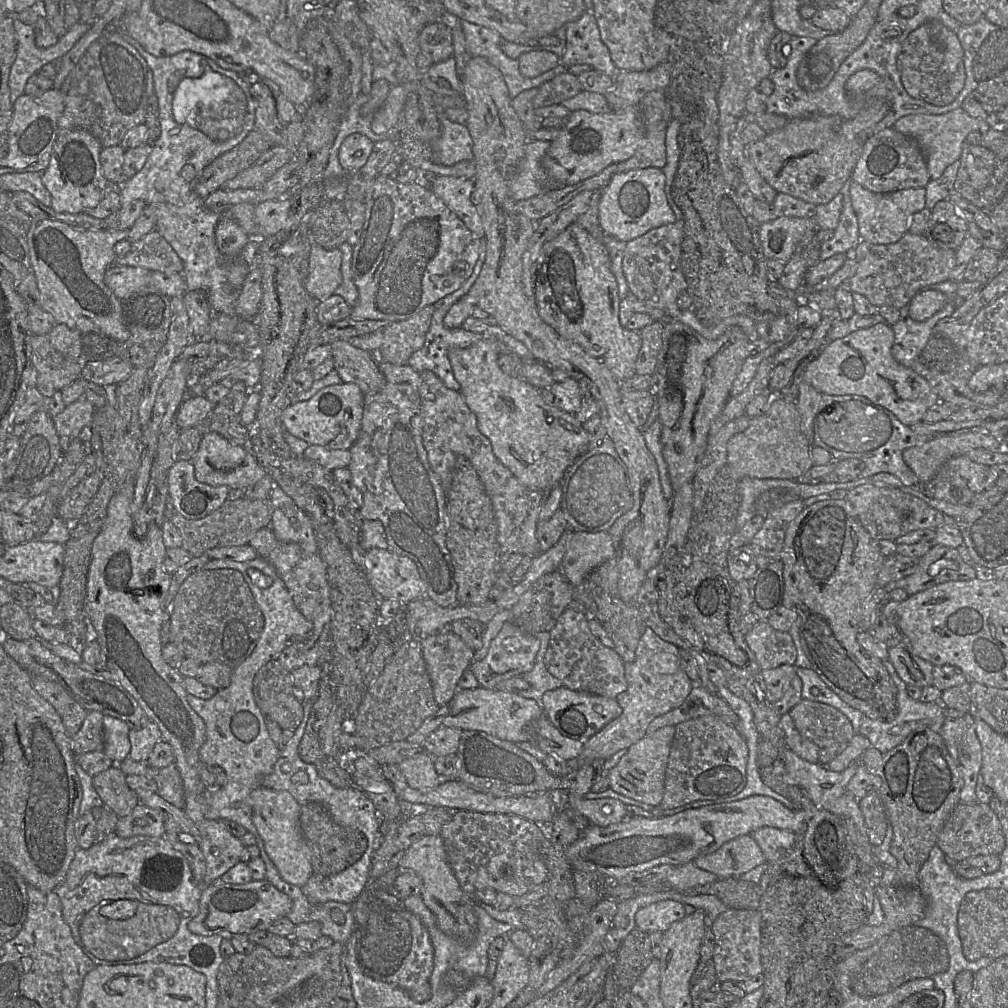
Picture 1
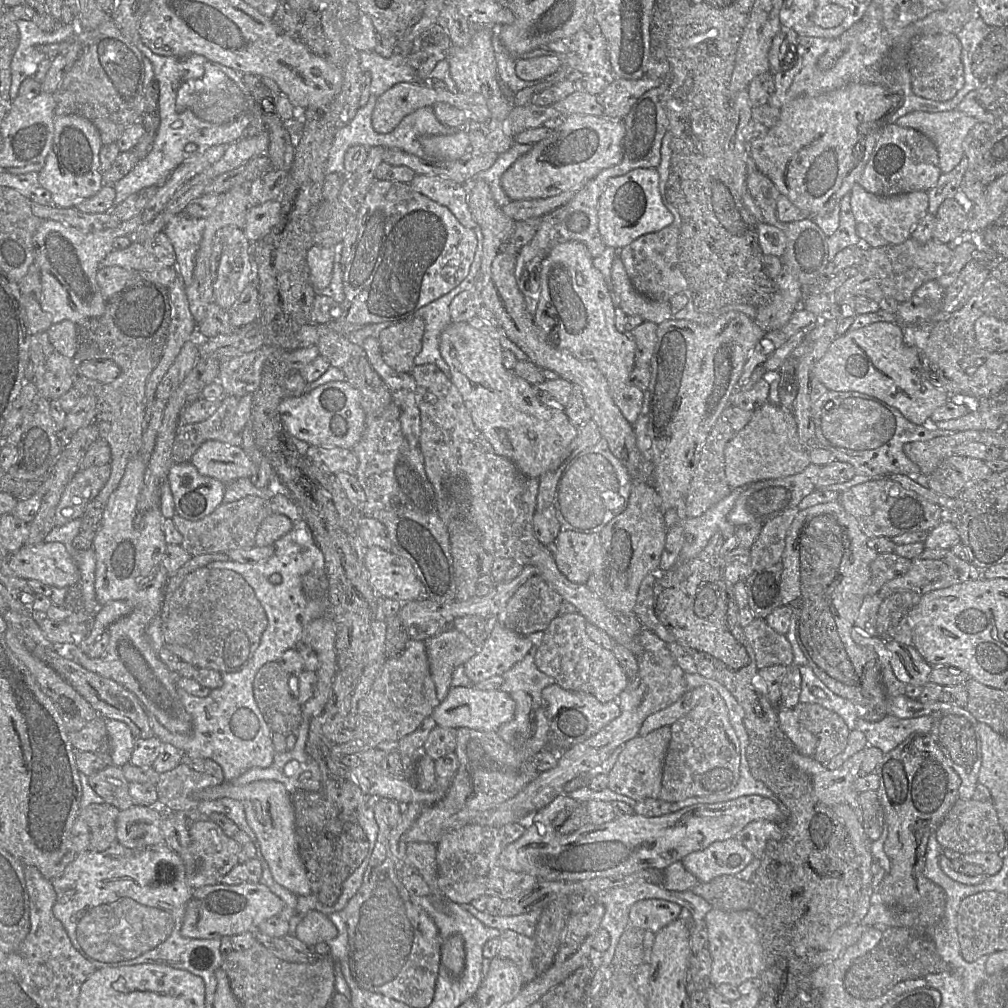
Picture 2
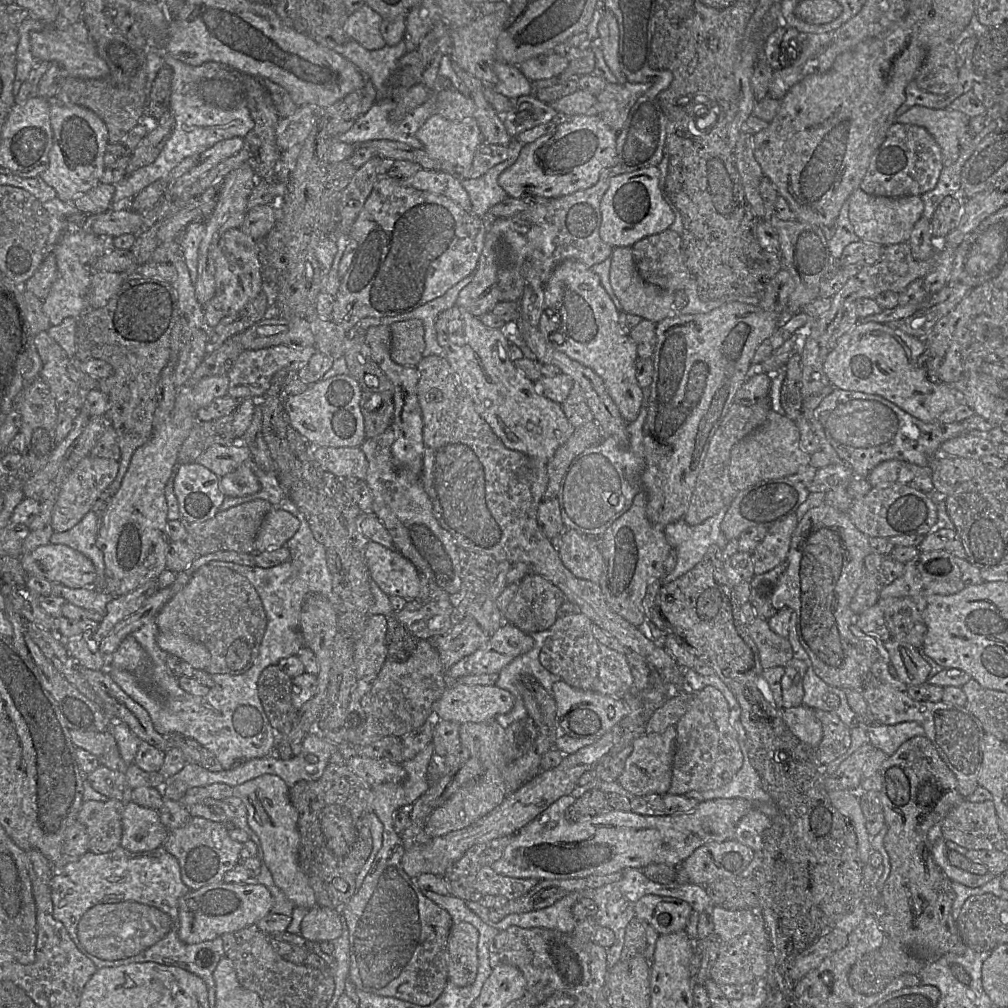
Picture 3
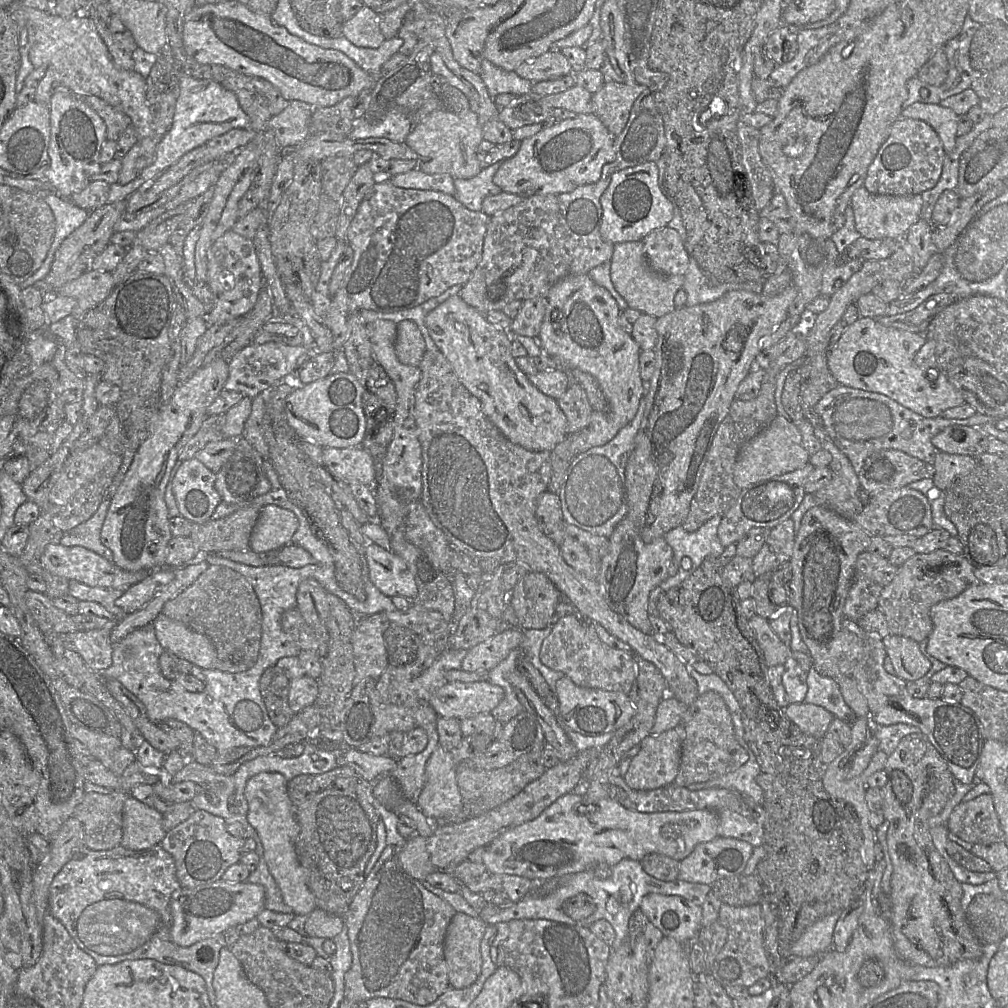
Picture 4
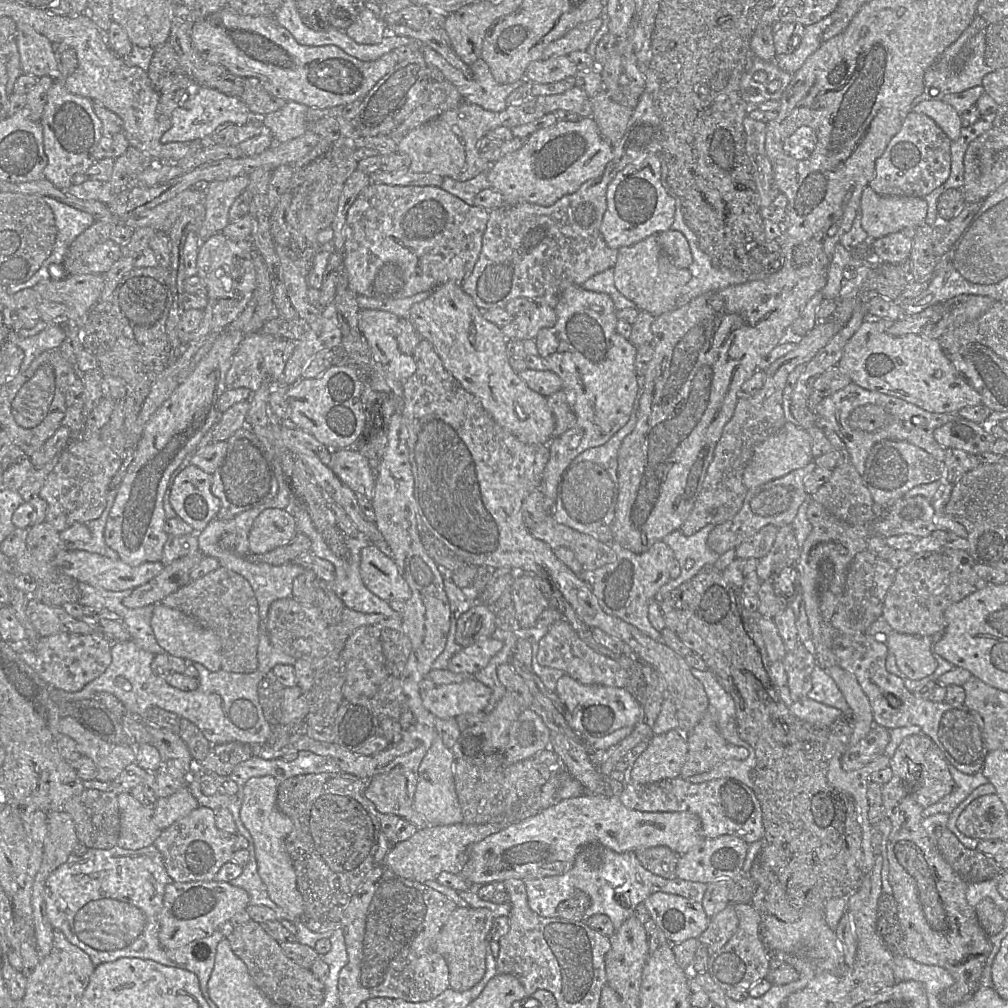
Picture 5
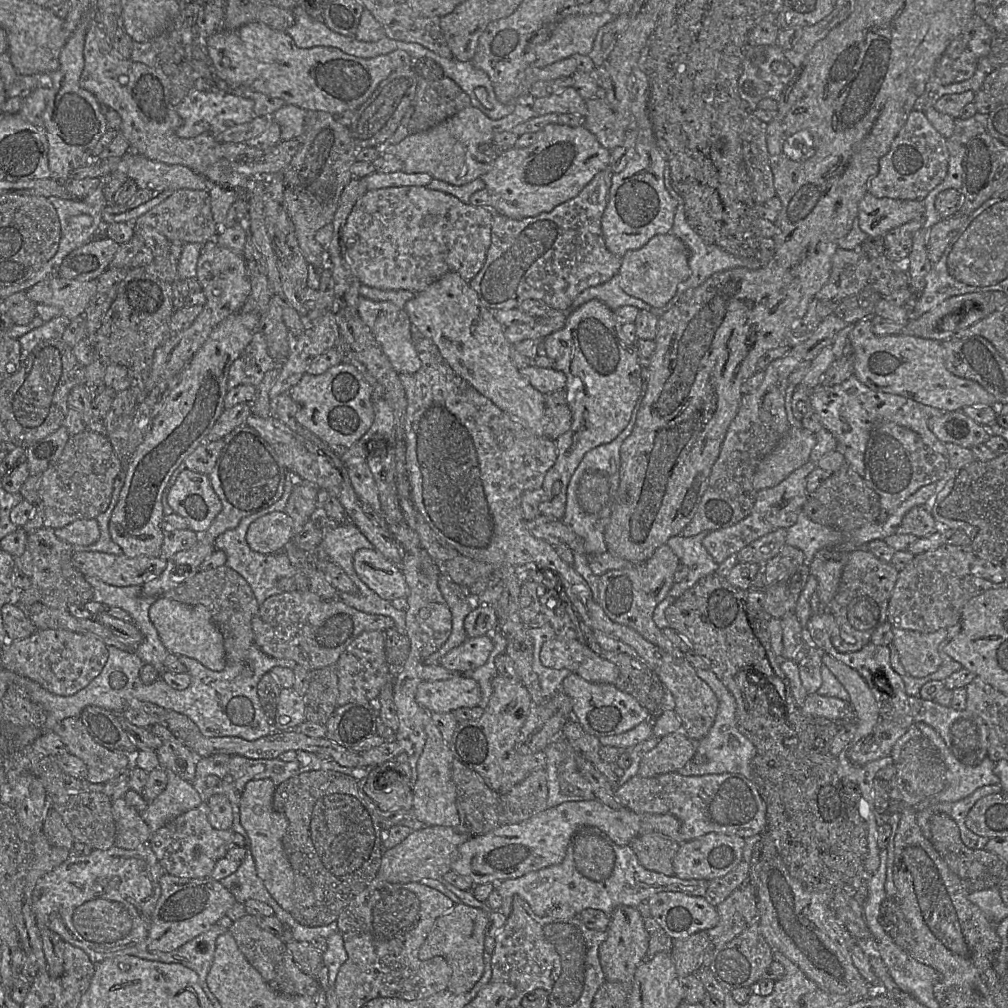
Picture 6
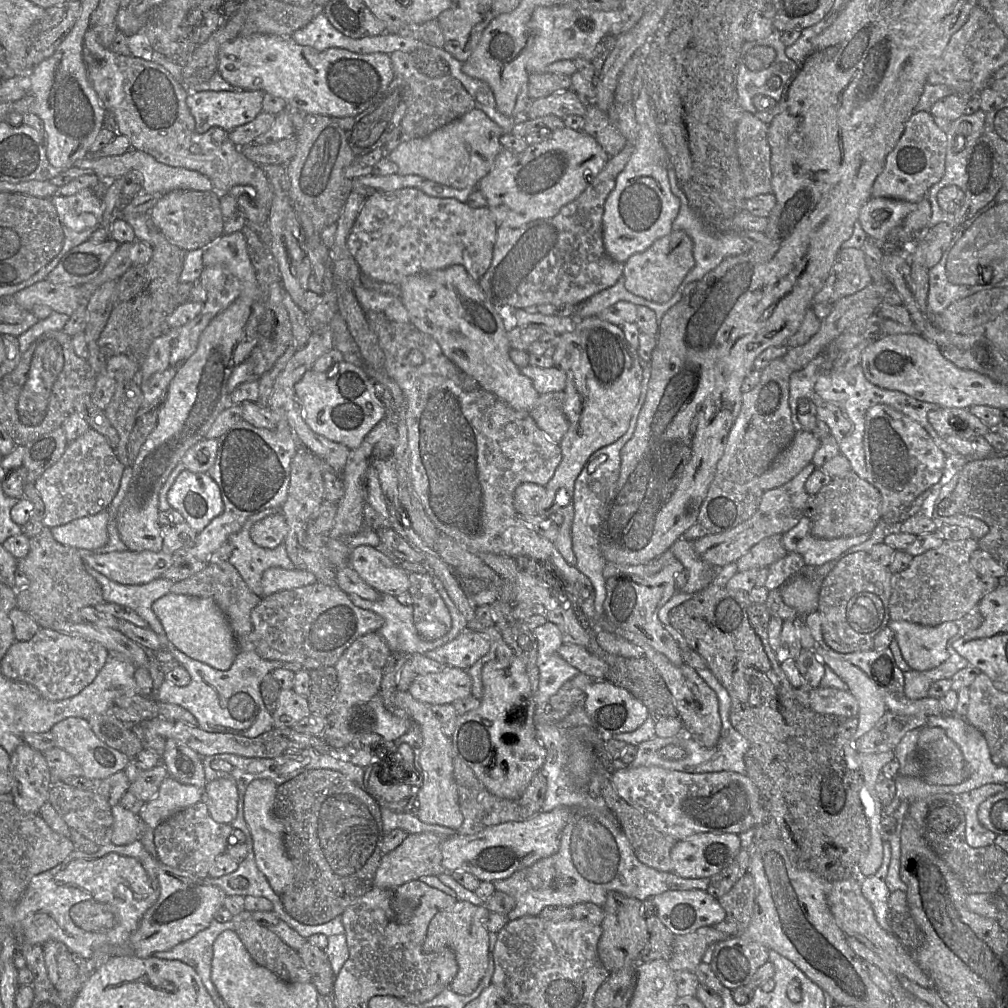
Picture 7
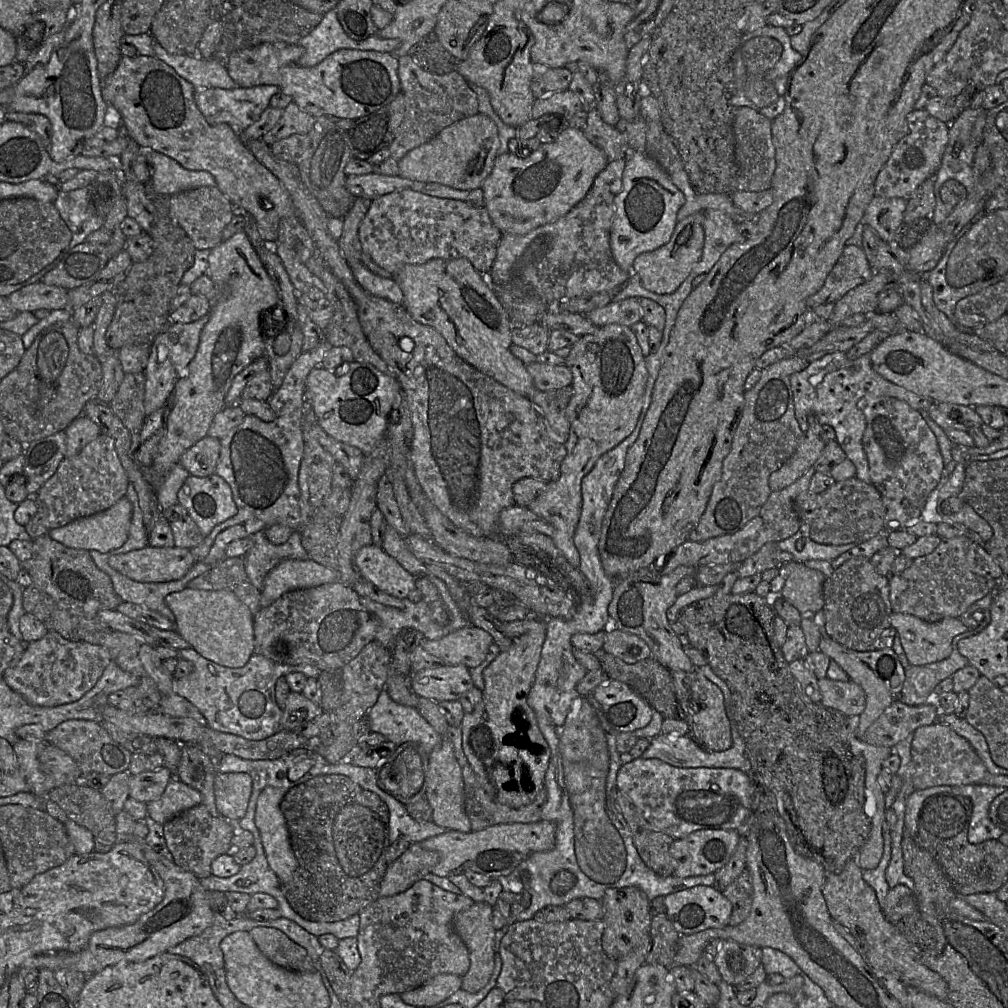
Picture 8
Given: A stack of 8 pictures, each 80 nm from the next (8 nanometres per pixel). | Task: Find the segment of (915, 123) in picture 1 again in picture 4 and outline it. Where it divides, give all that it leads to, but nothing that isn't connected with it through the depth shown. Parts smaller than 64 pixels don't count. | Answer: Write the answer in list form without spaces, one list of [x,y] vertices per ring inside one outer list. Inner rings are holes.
[[[945,102],[914,103],[904,108],[902,117],[931,123],[941,134],[948,153],[958,145],[962,116]]]

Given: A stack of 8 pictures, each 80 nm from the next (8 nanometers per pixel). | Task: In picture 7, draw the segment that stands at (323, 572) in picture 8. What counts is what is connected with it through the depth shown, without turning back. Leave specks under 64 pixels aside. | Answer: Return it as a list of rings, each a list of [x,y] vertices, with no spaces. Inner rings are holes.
[[[272,567],[262,576],[262,595],[267,597],[280,591],[301,588],[316,582],[315,575],[307,570]]]

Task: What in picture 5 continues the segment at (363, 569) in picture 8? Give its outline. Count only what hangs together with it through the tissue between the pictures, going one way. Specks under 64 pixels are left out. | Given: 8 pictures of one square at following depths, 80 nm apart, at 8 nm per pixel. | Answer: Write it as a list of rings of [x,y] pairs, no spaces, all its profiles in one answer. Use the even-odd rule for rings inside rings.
[[[374,544],[361,551],[360,575],[365,586],[387,602],[406,602],[412,595],[394,559]]]

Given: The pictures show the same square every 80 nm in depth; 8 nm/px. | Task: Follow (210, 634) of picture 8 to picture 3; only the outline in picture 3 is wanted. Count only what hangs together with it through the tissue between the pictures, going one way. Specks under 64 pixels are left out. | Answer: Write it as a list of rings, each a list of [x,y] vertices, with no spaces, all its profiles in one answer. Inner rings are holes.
[[[161,631],[157,636],[157,642],[163,651],[177,656],[194,669],[206,671],[210,661],[210,653],[202,643],[186,635]]]

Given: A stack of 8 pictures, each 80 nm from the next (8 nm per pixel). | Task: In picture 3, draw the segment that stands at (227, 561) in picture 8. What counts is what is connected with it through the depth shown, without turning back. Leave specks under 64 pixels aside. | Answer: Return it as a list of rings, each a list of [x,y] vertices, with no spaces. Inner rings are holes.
[[[203,565],[189,582],[160,610],[157,625],[161,632],[189,636],[202,643],[210,653],[206,671],[210,674],[240,674],[253,664],[266,627],[266,615],[261,600],[250,582],[231,569]]]

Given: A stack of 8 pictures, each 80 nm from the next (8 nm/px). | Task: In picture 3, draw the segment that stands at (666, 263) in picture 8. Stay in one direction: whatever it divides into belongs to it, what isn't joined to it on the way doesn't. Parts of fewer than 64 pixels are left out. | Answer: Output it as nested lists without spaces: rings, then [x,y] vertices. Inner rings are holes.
[[[613,247],[609,275],[611,287],[621,304],[622,312],[637,315],[656,324],[665,318],[679,315],[679,309],[675,308],[674,303],[676,291],[662,289],[644,281],[635,266],[630,247]]]

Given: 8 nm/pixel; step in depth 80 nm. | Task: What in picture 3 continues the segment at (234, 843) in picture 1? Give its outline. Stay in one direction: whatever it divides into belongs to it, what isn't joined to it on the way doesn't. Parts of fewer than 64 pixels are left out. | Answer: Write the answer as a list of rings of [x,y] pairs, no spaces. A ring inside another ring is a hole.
[[[190,817],[188,822],[168,833],[162,847],[178,861],[181,880],[188,890],[223,881],[223,876],[239,863],[242,844],[232,839],[227,827],[202,817]]]

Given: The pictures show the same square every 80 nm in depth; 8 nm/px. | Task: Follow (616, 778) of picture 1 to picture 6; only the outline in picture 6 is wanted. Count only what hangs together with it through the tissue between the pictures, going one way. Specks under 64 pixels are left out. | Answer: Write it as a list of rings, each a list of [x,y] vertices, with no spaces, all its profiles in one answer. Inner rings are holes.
[[[682,731],[666,735],[660,738],[657,745],[642,758],[637,774],[648,778],[659,774],[677,772],[693,758],[695,752],[696,741],[689,739]]]

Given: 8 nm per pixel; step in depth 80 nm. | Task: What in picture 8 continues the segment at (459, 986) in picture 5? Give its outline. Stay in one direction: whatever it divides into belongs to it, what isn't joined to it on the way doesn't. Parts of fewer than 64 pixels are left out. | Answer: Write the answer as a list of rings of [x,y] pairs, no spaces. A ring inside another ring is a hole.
[[[474,902],[453,919],[454,930],[469,951],[470,965],[461,983],[461,989],[466,992],[474,993],[482,988],[494,970],[493,907],[486,902]]]

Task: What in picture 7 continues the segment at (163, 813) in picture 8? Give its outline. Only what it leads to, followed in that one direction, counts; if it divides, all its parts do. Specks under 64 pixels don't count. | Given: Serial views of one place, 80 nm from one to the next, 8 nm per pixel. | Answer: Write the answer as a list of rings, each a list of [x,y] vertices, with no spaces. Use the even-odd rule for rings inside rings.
[[[168,776],[157,794],[145,803],[139,816],[146,826],[154,830],[176,813],[201,801],[204,801],[204,790],[181,784]]]

